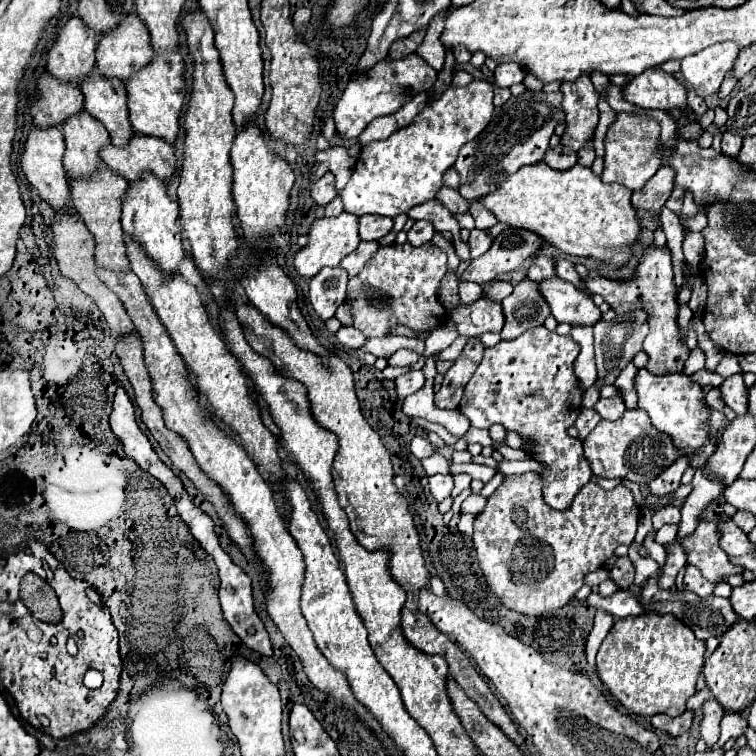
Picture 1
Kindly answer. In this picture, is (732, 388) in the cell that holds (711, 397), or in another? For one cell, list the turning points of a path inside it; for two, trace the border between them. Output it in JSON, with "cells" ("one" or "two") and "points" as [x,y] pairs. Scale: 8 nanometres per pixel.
{"cells":"two","points":[[720,388],[725,404],[737,416]]}

